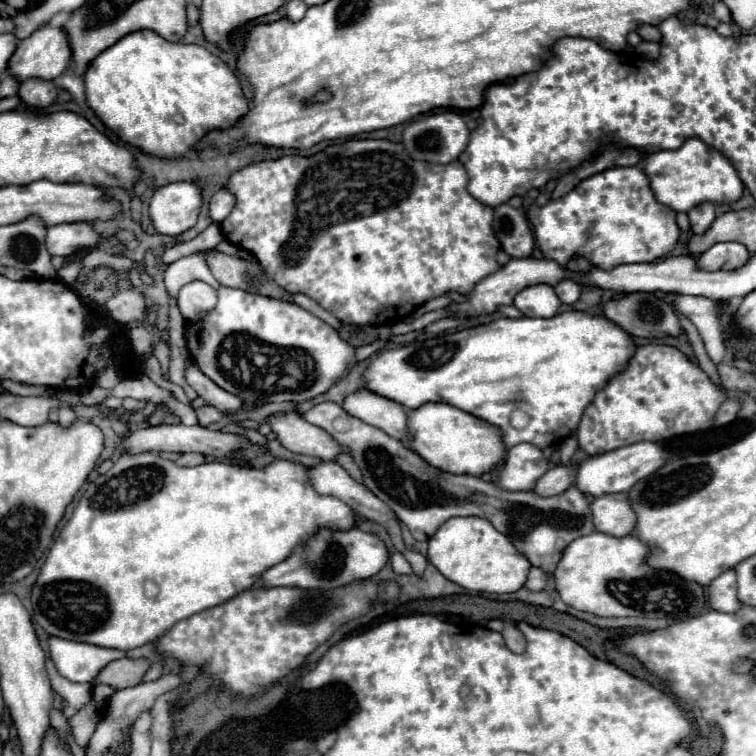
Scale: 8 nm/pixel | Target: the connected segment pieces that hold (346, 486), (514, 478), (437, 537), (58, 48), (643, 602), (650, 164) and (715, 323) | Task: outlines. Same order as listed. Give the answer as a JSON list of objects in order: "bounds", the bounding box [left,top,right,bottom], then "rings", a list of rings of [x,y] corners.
[{"bounds":[309,461,428,577],"rings":[[[331,461],[331,463],[321,463],[321,465],[317,465],[317,467],[311,467],[311,469],[309,469],[309,475],[311,475],[311,483],[313,483],[313,487],[317,489],[317,493],[321,493],[321,495],[333,495],[333,497],[345,501],[347,505],[351,505],[351,507],[353,507],[359,515],[363,515],[365,519],[385,525],[387,531],[389,531],[389,535],[391,535],[391,539],[393,539],[393,543],[395,543],[395,547],[401,551],[401,554],[403,554],[411,564],[413,572],[420,577],[420,571],[424,571],[424,568],[426,568],[428,564],[426,557],[423,555],[413,555],[420,553],[406,548],[403,539],[401,539],[399,525],[397,525],[395,517],[393,517],[393,511],[391,511],[379,497],[373,497],[373,493],[369,493],[369,489],[365,489],[365,487],[359,485],[355,479],[351,479],[351,477],[345,473],[345,469],[339,467],[337,463],[333,463],[333,461]]]},{"bounds":[499,443,549,491],"rings":[[[521,443],[509,449],[507,461],[499,471],[501,489],[509,491],[529,491],[533,481],[541,477],[549,469],[543,451],[531,443]]]},{"bounds":[427,517,531,593],"rings":[[[453,517],[453,521],[441,525],[441,529],[429,539],[427,559],[449,581],[481,593],[513,593],[521,589],[531,567],[529,561],[509,545],[505,535],[497,533],[497,529],[493,529],[489,521],[481,521],[481,517]]]},{"bounds":[7,25,71,83],"rings":[[[45,25],[33,37],[19,41],[17,51],[9,59],[7,73],[19,83],[25,79],[51,81],[69,67],[69,61],[71,49],[63,31]]]},{"bounds":[553,533,707,619],"rings":[[[589,533],[563,551],[557,569],[553,571],[555,589],[563,603],[577,611],[587,611],[601,617],[669,617],[687,619],[707,611],[705,587],[685,581],[669,571],[657,571],[645,565],[647,545],[637,537],[605,537],[605,533]]]},{"bounds":[643,139,743,211],"rings":[[[689,139],[677,151],[655,151],[645,155],[643,171],[649,177],[649,187],[655,199],[673,211],[689,211],[691,207],[711,201],[711,203],[733,203],[743,193],[743,183],[733,169],[733,165],[717,151],[709,149],[707,157],[699,153],[699,139]]]},{"bounds":[673,295,727,365],"rings":[[[675,295],[673,309],[681,315],[685,315],[697,329],[705,343],[705,349],[715,365],[723,363],[727,355],[727,345],[721,333],[719,323],[719,301],[711,301],[705,297],[687,297],[687,295]]]}]

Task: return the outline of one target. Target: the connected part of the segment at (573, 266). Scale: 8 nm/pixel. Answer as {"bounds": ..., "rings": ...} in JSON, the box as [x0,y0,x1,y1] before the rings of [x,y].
{"bounds":[567,257,591,275],"rings":[[[575,257],[575,259],[571,259],[571,261],[569,261],[567,269],[579,275],[579,273],[587,273],[587,271],[591,269],[591,263],[589,263],[587,259],[583,259],[583,257]]]}

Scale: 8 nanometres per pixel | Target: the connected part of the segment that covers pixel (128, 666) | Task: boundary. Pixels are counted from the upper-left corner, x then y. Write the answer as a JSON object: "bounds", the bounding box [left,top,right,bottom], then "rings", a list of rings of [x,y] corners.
{"bounds":[93,657,149,691],"rings":[[[127,657],[117,659],[101,669],[101,673],[95,677],[93,685],[109,685],[115,691],[133,687],[143,679],[147,667],[149,667],[149,663],[143,659],[141,661],[133,661]]]}

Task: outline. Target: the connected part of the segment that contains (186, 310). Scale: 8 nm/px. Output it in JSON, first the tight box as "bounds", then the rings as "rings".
{"bounds":[177,281,217,323],"rings":[[[201,281],[187,283],[179,291],[177,305],[179,305],[179,311],[181,311],[183,319],[193,321],[193,323],[201,321],[209,311],[215,309],[217,291],[213,287],[209,287],[207,283],[201,283]]]}

